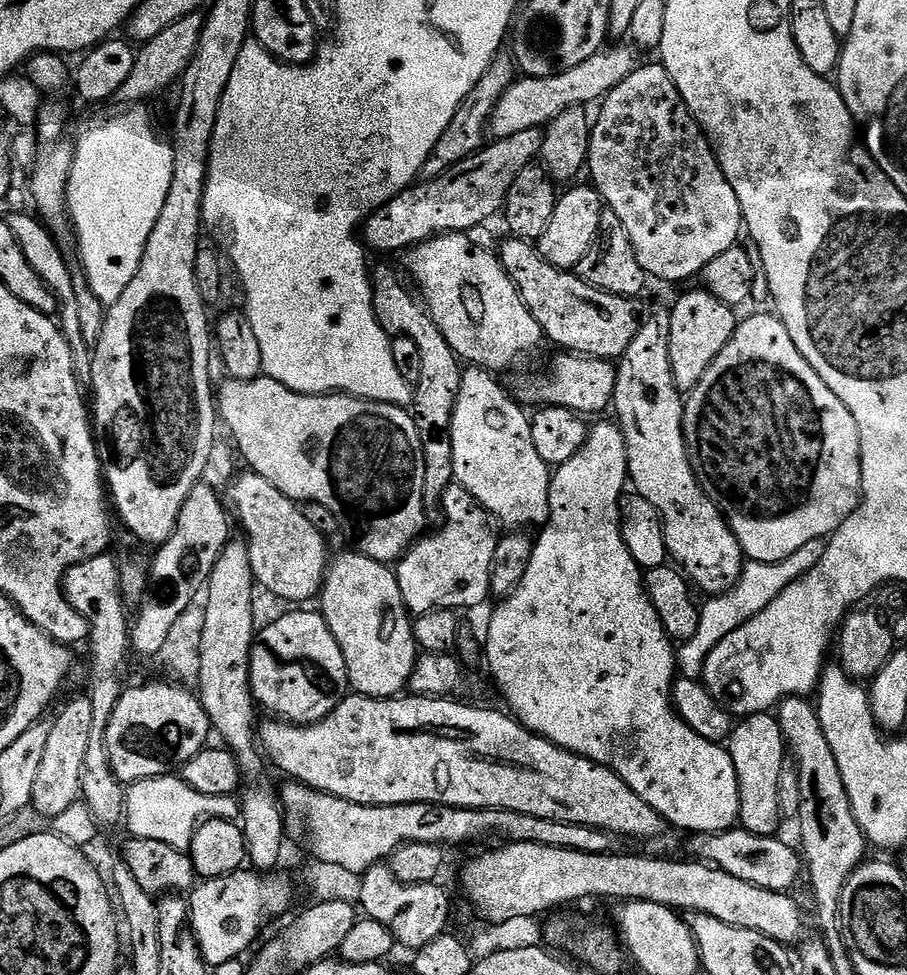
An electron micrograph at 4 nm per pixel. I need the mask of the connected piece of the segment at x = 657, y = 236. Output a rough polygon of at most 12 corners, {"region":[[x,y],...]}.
{"region":[[663,64],[594,116],[586,172],[656,280],[744,215]]}

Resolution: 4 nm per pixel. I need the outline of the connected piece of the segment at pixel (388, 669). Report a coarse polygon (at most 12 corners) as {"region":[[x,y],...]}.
{"region":[[355,550],[318,597],[353,693],[409,687],[418,649],[395,571]]}

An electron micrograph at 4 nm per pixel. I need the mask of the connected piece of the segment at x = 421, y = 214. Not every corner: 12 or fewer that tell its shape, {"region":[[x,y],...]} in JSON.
{"region":[[539,128],[493,139],[364,221],[371,251],[471,233],[539,157]]}

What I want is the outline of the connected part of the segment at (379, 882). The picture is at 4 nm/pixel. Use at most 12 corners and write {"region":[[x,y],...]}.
{"region":[[384,862],[363,873],[363,915],[399,947],[449,931],[439,883],[403,884]]}

